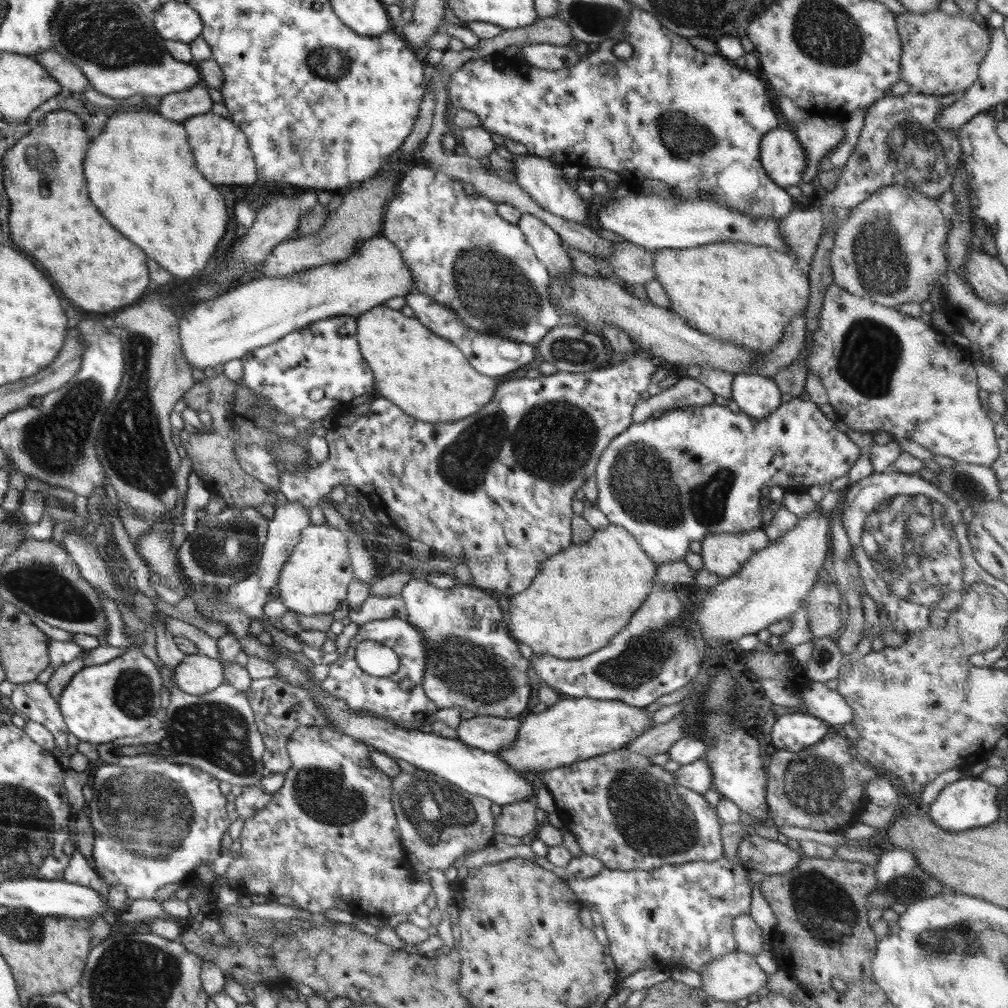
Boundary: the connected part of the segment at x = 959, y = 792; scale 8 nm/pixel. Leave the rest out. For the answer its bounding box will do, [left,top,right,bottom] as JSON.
[924,777,998,832]

